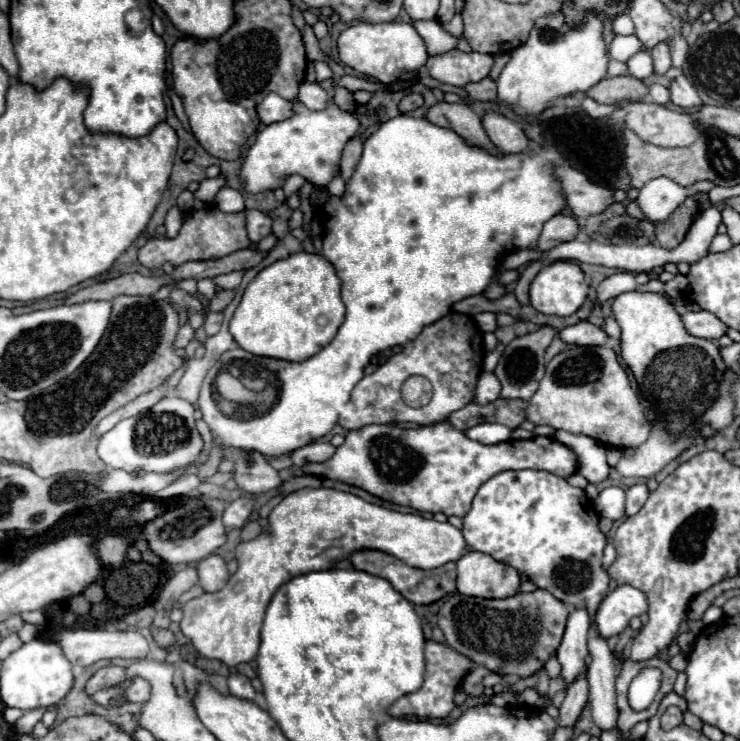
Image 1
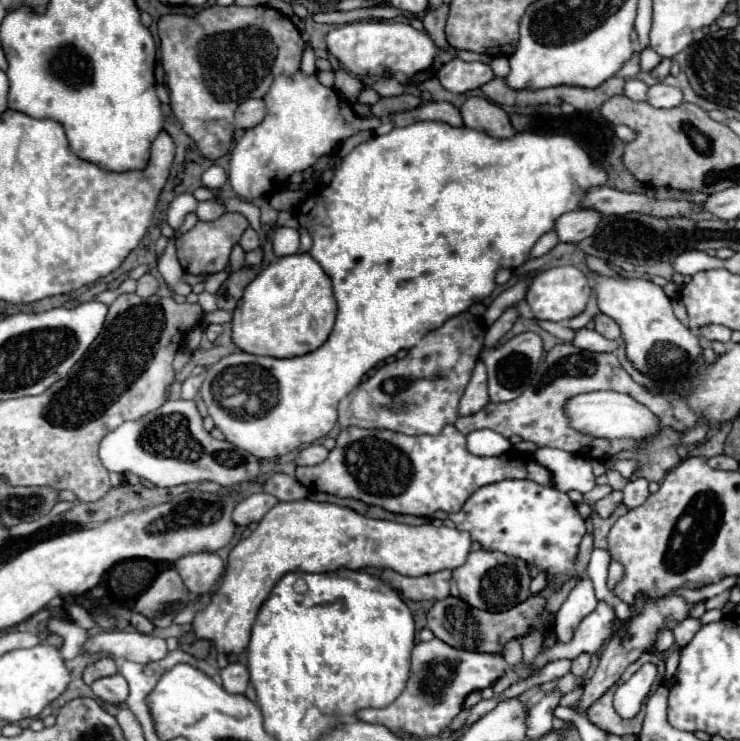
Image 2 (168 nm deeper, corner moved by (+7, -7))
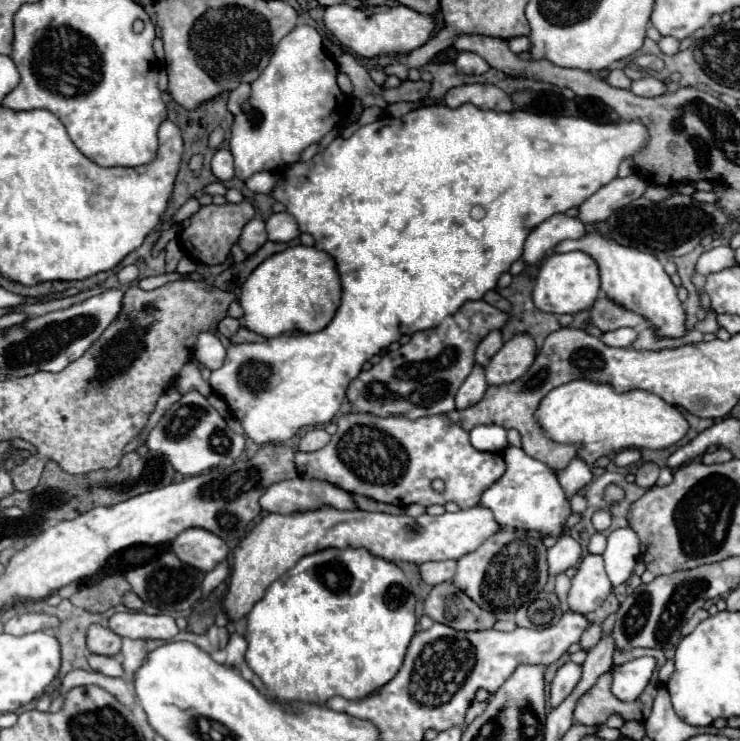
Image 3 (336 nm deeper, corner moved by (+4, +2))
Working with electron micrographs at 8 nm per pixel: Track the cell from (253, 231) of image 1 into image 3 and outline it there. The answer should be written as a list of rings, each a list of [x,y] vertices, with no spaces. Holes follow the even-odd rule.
[[[254,218],[252,222],[248,222],[248,226],[244,226],[238,246],[244,250],[244,254],[254,254],[254,252],[264,244],[264,242],[266,242],[264,220]]]

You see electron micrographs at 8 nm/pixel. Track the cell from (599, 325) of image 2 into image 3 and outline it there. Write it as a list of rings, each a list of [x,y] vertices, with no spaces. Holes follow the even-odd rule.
[[[600,298],[594,304],[594,308],[590,310],[590,316],[594,320],[594,326],[600,328],[602,332],[610,332],[610,330],[616,330],[616,328],[622,328],[622,326],[632,326],[632,328],[648,326],[648,322],[646,322],[644,316],[628,312],[624,308],[618,308],[608,298]]]

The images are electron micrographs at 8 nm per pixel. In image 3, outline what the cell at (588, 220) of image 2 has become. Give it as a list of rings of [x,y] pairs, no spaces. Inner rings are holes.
[[[638,174],[626,178],[614,178],[610,184],[600,188],[592,198],[580,206],[578,218],[582,222],[602,222],[612,216],[618,208],[638,200],[648,188],[648,182]]]

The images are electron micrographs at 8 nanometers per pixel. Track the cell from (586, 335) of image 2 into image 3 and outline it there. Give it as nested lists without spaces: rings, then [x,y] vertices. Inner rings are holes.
[[[620,328],[620,330],[614,330],[614,332],[606,332],[602,336],[602,342],[608,344],[608,346],[632,346],[632,342],[636,340],[638,332],[634,328]]]

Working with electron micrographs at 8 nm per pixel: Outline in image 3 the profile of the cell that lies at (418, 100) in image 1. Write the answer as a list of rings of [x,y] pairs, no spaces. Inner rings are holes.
[[[404,80],[398,88],[382,88],[382,98],[388,102],[388,104],[394,104],[394,102],[406,102],[406,100],[422,100],[426,98],[430,92],[430,84],[424,82],[424,80],[418,80],[418,82],[412,82],[412,80]]]

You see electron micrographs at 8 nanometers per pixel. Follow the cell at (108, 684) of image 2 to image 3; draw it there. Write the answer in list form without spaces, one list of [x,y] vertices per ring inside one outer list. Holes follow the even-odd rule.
[[[88,654],[88,664],[92,670],[106,674],[106,676],[122,676],[122,666],[112,656],[100,656],[100,654]]]

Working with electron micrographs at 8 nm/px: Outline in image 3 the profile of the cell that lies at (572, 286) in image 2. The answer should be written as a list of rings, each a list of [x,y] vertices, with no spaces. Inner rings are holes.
[[[562,252],[552,254],[540,266],[534,286],[534,304],[542,312],[552,314],[576,314],[582,310],[590,310],[600,292],[600,276],[598,264],[584,252]]]

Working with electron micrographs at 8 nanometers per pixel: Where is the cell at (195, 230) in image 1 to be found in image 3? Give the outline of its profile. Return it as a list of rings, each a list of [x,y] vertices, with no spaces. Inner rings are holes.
[[[244,198],[240,204],[200,206],[200,210],[190,218],[190,226],[180,236],[186,256],[190,256],[196,262],[204,262],[204,264],[220,264],[228,256],[230,248],[238,242],[242,228],[254,218],[254,214],[256,210],[248,198]]]

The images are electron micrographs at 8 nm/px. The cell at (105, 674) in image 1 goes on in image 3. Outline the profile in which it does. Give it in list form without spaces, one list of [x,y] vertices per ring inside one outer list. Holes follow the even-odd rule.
[[[100,624],[88,626],[86,640],[88,640],[90,652],[104,654],[104,656],[116,656],[120,652],[120,644],[122,644],[122,638],[116,632],[112,632],[110,628],[100,626]]]

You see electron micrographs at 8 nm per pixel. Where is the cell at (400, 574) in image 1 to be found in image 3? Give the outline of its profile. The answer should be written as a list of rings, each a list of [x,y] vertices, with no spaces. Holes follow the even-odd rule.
[[[444,560],[444,562],[424,562],[420,564],[420,574],[422,580],[430,586],[436,586],[440,582],[452,580],[456,572],[456,562],[454,560]]]

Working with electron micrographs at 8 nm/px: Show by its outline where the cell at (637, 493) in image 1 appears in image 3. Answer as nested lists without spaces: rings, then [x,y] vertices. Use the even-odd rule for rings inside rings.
[[[644,462],[636,472],[636,484],[642,488],[652,488],[658,480],[660,468],[654,462]]]

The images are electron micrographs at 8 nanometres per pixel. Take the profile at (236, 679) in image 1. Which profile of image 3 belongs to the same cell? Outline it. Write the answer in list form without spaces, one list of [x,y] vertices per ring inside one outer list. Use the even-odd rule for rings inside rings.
[[[234,632],[234,634],[230,634],[230,640],[224,650],[226,650],[226,664],[238,666],[246,654],[246,640],[238,632]]]

